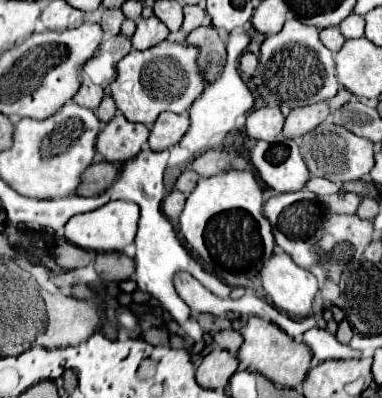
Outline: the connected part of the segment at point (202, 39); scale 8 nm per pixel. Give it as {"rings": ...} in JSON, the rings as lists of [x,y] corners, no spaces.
{"rings":[[[197,27],[187,37],[189,45],[199,47],[199,67],[203,69],[205,83],[211,83],[219,77],[225,65],[225,43],[215,27]]]}

